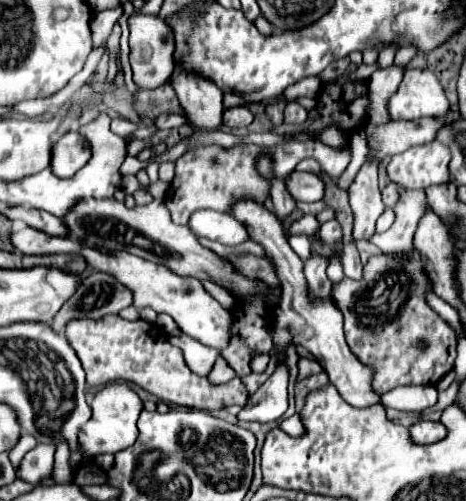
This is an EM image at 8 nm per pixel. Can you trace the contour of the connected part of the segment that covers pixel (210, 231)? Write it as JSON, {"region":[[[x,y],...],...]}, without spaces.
{"region":[[[215,210],[195,212],[189,220],[189,228],[197,236],[217,240],[225,246],[237,246],[237,244],[251,240],[247,236],[247,230],[243,228],[243,224],[239,224],[239,220],[235,220],[235,216],[221,214],[221,212],[215,212]]]}

